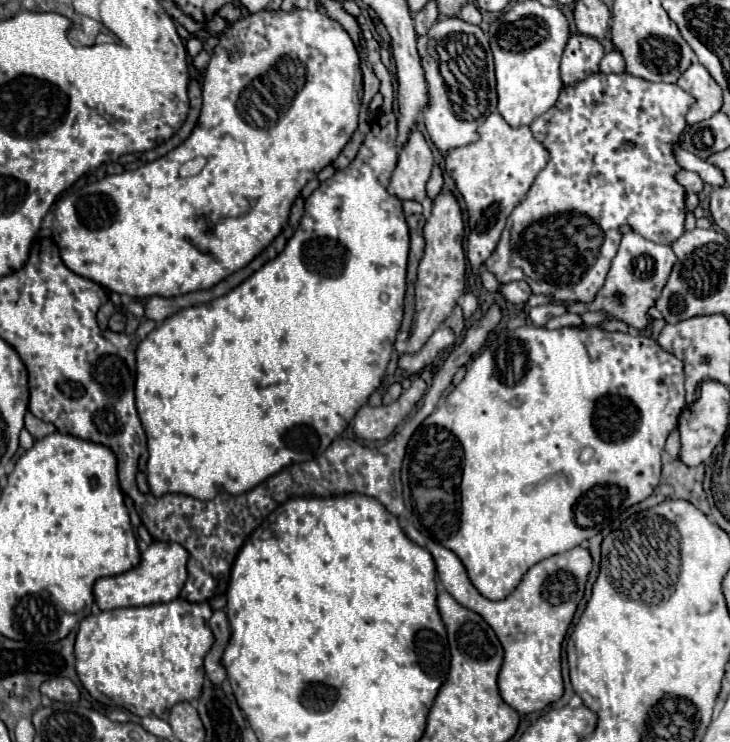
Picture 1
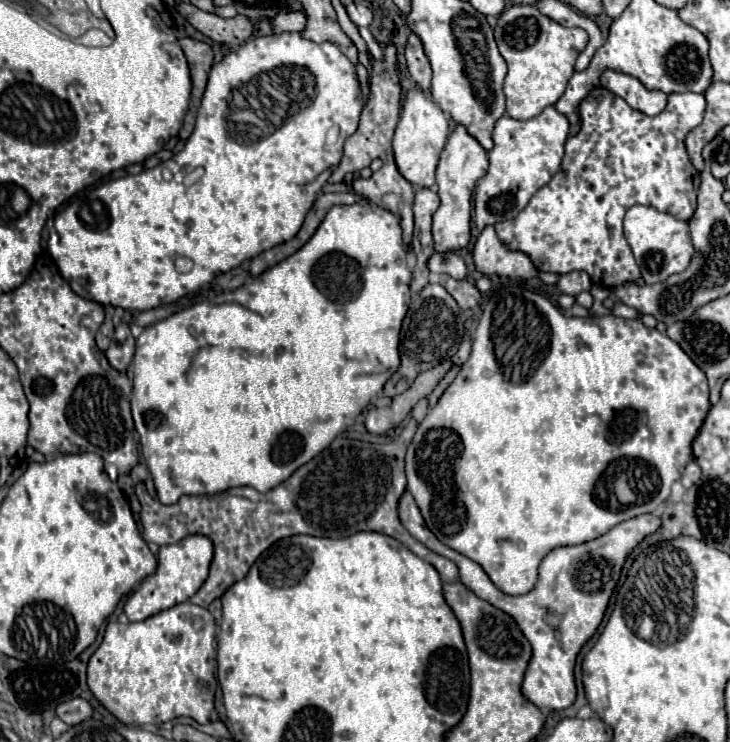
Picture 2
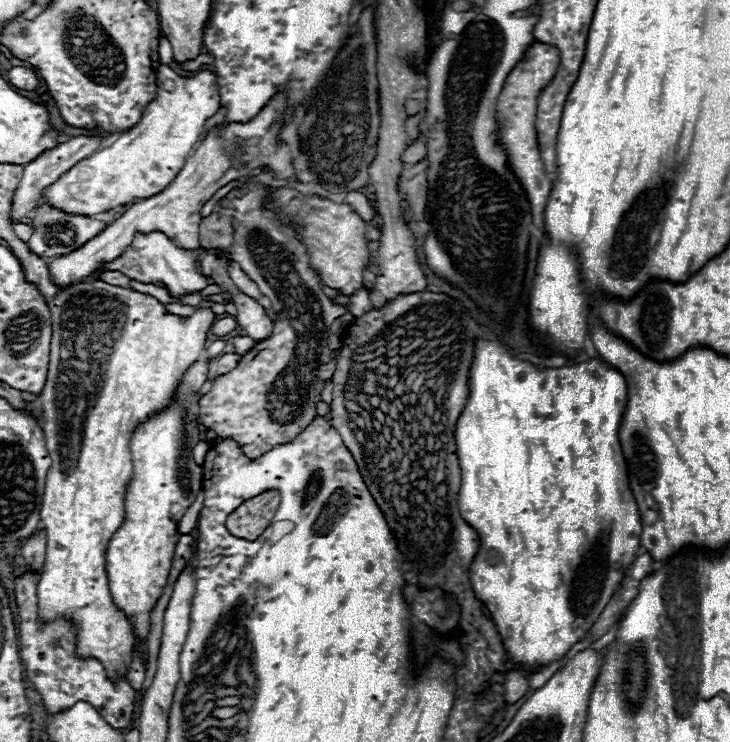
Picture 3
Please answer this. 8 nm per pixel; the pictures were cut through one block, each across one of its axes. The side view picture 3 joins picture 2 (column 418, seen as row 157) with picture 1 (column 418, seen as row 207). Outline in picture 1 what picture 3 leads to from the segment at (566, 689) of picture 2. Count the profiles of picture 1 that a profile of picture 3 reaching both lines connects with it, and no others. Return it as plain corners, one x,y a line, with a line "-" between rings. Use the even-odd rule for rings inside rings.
408,524
404,532
414,544
426,548
432,554
438,576
444,588
450,592
450,596
454,596
454,600
458,600
462,606
478,612
494,628
504,648
504,664
498,676
498,688
504,702
510,704
520,714
538,712
548,704
558,702
560,696
564,694
564,684
560,674
562,640
572,624
580,600
584,598
588,574
592,570
590,550
584,546
576,546
564,554
556,554
538,562
524,574
514,594
494,602
484,598
474,588
474,584
466,574
464,564
458,560
454,552
426,538
412,524

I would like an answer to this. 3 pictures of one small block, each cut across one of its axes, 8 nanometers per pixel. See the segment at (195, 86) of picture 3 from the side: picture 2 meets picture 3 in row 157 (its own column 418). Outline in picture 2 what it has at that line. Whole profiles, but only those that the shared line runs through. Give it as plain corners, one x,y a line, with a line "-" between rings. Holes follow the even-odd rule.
418,88
410,90
406,96
406,102
402,106
402,118
396,126
392,148
394,148
398,170
412,186
416,186
416,188
432,188
434,186
436,164
438,164
440,152
446,144
448,132
450,132
448,120
444,116
444,112
434,104
434,100

